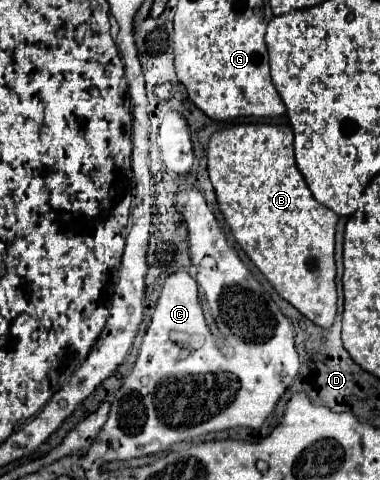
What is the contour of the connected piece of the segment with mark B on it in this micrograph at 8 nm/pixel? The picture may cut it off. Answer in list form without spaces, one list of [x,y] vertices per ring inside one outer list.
[[[238,124],[218,130],[208,144],[208,174],[216,190],[220,212],[224,214],[236,242],[266,276],[274,290],[296,310],[322,328],[330,328],[336,318],[336,264],[334,232],[338,216],[312,198],[294,160],[294,132],[290,126]]]

